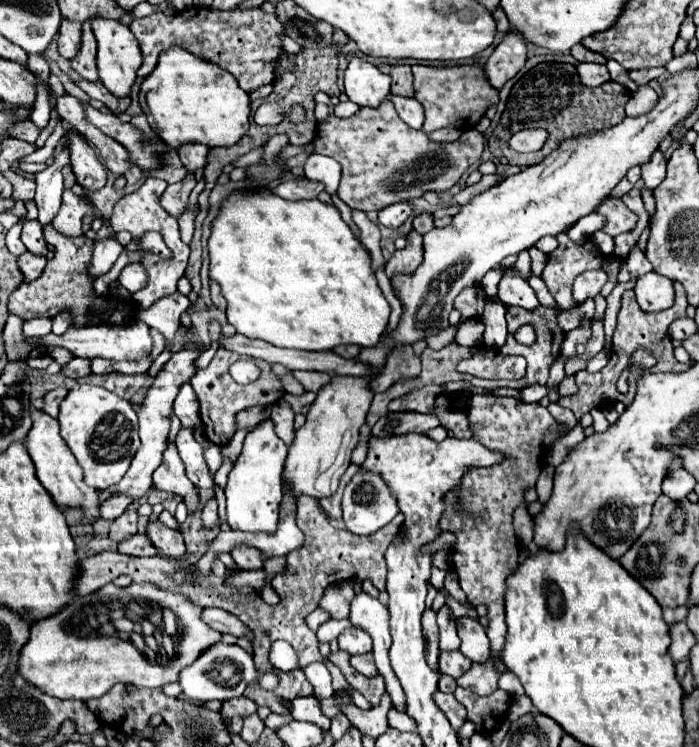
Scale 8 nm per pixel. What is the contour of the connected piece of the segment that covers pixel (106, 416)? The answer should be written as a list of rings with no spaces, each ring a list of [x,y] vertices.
[[[74,385],[60,405],[58,423],[64,443],[84,469],[86,483],[98,491],[116,485],[124,477],[140,447],[138,419],[132,405],[98,385]]]

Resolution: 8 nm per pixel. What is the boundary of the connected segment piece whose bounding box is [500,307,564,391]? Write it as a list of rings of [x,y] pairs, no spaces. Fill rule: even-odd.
[[[510,307],[508,313],[506,313],[506,321],[508,321],[508,337],[506,337],[506,343],[500,347],[500,353],[502,355],[522,355],[526,361],[528,361],[528,367],[526,367],[526,375],[518,381],[502,381],[502,387],[512,387],[512,389],[524,389],[524,387],[530,387],[530,385],[544,385],[548,381],[548,369],[552,365],[552,361],[560,355],[560,345],[564,341],[564,331],[558,327],[558,319],[556,319],[556,311],[554,309],[546,309],[546,307],[538,307],[534,311],[526,311],[526,309],[520,309],[520,307]],[[524,323],[530,323],[536,331],[536,343],[534,345],[520,345],[516,339],[514,339],[514,333],[524,325]]]

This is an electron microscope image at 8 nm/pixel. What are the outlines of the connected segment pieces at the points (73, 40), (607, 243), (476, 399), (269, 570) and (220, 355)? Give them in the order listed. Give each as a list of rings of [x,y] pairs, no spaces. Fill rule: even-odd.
[[[62,19],[60,25],[60,37],[58,37],[58,53],[64,59],[72,59],[76,57],[78,49],[80,49],[80,25],[78,21],[70,21],[70,19]]]
[[[604,231],[592,233],[592,241],[594,241],[594,245],[596,245],[604,255],[610,255],[610,253],[614,251],[614,241],[612,241],[612,237],[606,235]]]
[[[474,395],[470,403],[470,423],[474,429],[474,439],[478,439],[490,451],[506,453],[506,459],[492,467],[470,469],[458,491],[448,493],[446,511],[442,515],[440,527],[456,535],[454,545],[454,569],[460,579],[460,587],[466,593],[470,605],[486,605],[490,609],[488,639],[496,669],[500,673],[506,667],[500,661],[506,623],[504,623],[504,589],[508,575],[518,567],[518,549],[520,543],[512,529],[512,513],[518,505],[524,503],[524,491],[536,485],[540,475],[540,463],[544,457],[542,437],[550,429],[560,429],[550,411],[540,403],[520,403],[512,397],[494,397],[494,395]]]
[[[281,556],[266,560],[264,562],[263,569],[266,575],[270,575],[276,573],[284,573],[285,567],[286,567],[286,558],[284,556]]]
[[[220,347],[216,351],[214,359],[210,361],[210,365],[206,369],[200,369],[192,377],[192,387],[194,387],[198,401],[200,401],[200,419],[204,425],[204,435],[214,445],[226,445],[234,437],[238,411],[248,409],[248,407],[256,407],[256,405],[274,405],[284,395],[284,387],[282,387],[280,379],[272,373],[272,367],[270,367],[270,377],[262,377],[262,381],[266,381],[272,389],[248,389],[244,385],[238,385],[228,373],[228,367],[236,361],[236,357],[238,357],[236,353]]]

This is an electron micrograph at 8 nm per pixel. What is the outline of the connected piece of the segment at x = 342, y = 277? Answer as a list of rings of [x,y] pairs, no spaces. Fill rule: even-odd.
[[[262,191],[262,193],[230,193],[224,203],[222,203],[222,211],[214,221],[212,227],[212,237],[208,241],[208,249],[210,249],[210,279],[218,281],[222,287],[222,295],[228,301],[228,323],[232,323],[236,327],[236,331],[244,337],[250,339],[262,339],[268,341],[276,347],[290,347],[290,349],[306,349],[306,351],[328,351],[334,349],[336,345],[358,345],[358,347],[374,347],[380,341],[380,335],[384,333],[386,325],[388,325],[388,317],[390,317],[390,305],[386,301],[386,297],[382,295],[376,277],[372,273],[372,259],[368,255],[368,251],[364,249],[364,245],[354,237],[352,229],[342,221],[338,209],[334,205],[326,205],[318,199],[312,201],[284,201],[276,195],[272,195],[270,191]]]

